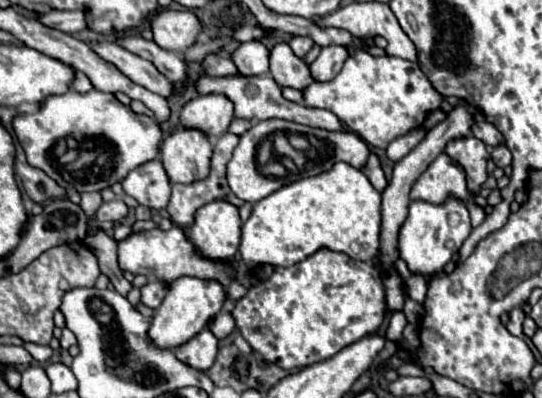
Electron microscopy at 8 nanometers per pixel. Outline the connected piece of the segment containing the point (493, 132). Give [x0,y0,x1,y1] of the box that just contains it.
[472,118,504,146]

